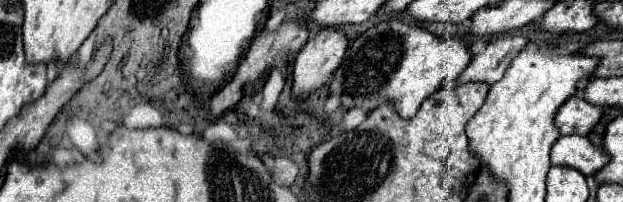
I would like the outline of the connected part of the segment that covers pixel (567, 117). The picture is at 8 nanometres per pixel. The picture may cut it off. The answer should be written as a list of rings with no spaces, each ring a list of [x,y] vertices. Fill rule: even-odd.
[[[571,96],[555,116],[555,124],[561,130],[561,134],[579,134],[587,136],[593,126],[601,118],[601,108],[595,108],[593,104],[587,104],[587,100],[579,96]]]

